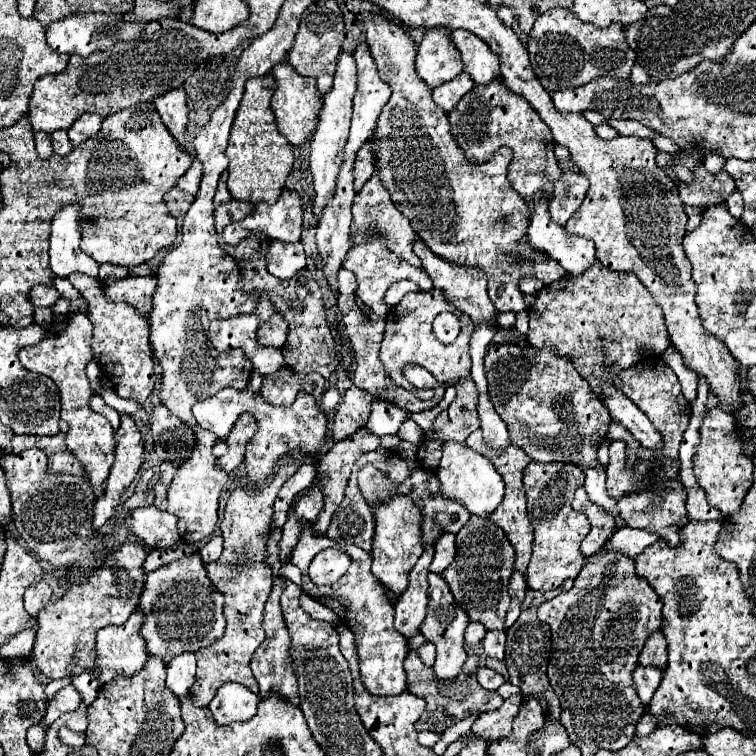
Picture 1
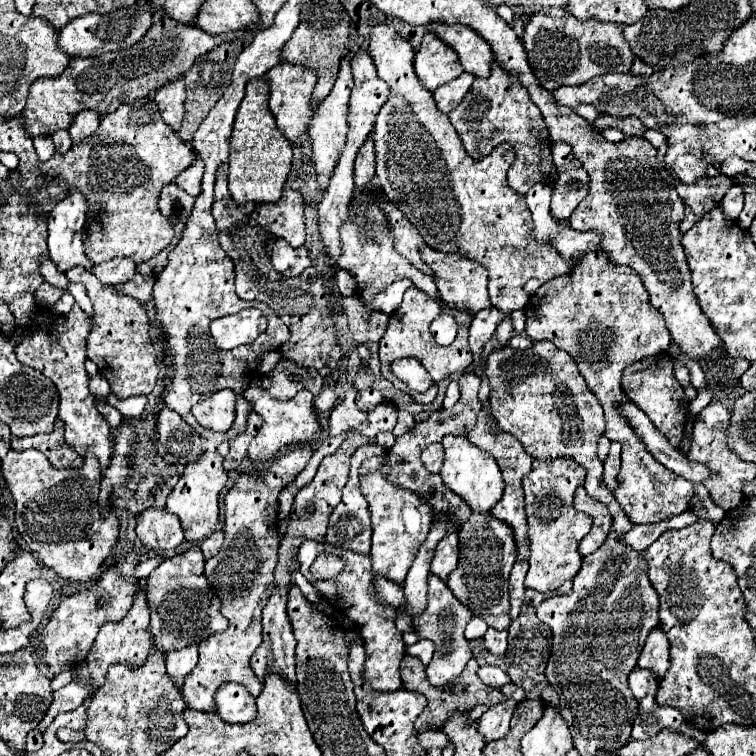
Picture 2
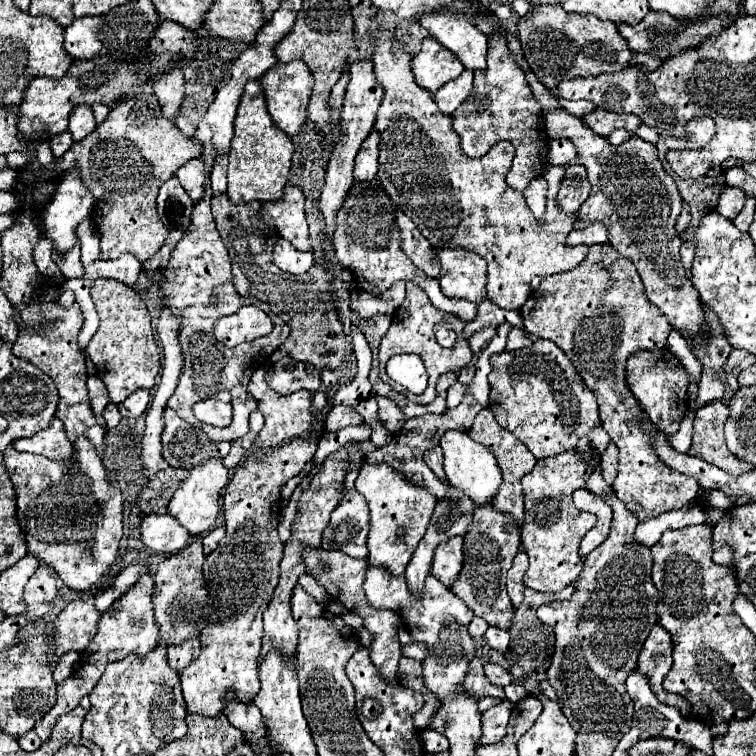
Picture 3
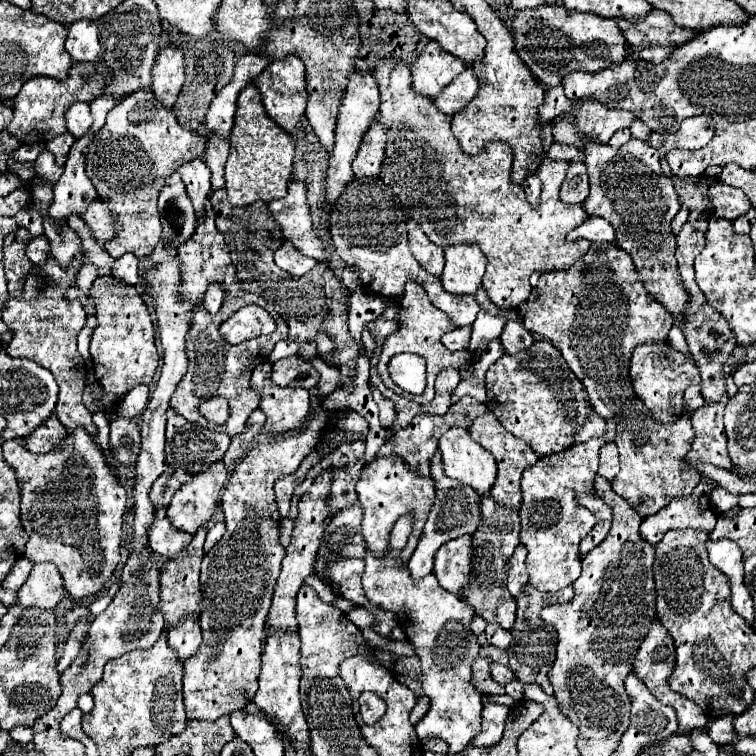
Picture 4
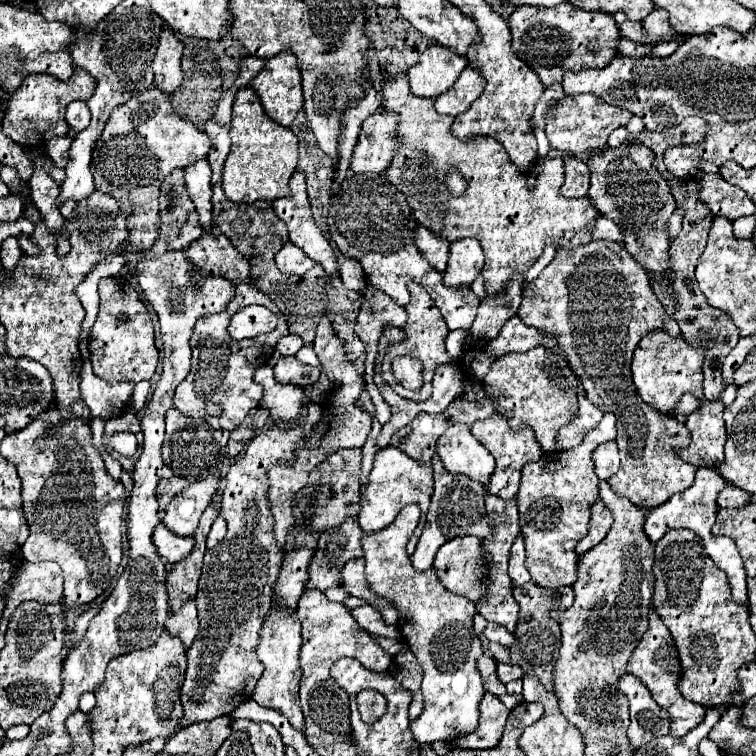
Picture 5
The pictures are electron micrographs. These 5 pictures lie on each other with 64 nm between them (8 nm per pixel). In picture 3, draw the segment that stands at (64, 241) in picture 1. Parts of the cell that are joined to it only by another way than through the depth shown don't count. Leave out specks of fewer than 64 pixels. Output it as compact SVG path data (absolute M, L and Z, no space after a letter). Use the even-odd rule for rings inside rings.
M72 170L70 174L64 176L64 180L58 184L58 190L52 198L52 202L46 206L44 214L42 214L42 220L44 220L44 234L46 238L52 240L52 248L62 256L66 254L68 250L72 250L76 244L78 244L78 238L76 238L76 226L80 222L84 222L92 210L92 194L86 190L86 186L82 184L80 180L80 174L76 170Z

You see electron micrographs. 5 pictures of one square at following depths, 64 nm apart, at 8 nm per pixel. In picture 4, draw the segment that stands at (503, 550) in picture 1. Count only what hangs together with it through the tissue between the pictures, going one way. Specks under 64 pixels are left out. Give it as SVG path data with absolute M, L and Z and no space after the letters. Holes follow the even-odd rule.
M490 496L480 500L480 528L472 534L472 568L468 584L464 586L460 598L474 608L478 616L486 622L500 624L502 628L510 630L516 618L516 600L510 596L506 588L506 572L508 562L520 544L520 516L516 510L498 506Z

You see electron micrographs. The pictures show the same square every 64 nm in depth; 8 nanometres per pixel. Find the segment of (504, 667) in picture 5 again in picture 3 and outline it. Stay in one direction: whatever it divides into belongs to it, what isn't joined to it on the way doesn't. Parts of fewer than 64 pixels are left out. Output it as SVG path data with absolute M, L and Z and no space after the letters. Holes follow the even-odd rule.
M484 664L484 676L486 676L492 684L496 684L496 686L506 686L506 684L512 682L510 672L504 670L504 668L498 666L498 664Z

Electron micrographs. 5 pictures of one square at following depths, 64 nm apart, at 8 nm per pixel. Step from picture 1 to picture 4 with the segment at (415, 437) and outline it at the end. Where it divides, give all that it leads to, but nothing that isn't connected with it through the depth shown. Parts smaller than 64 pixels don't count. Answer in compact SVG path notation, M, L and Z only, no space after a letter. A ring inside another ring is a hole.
M372 388L372 396L374 396L374 402L376 402L378 408L380 408L380 424L382 424L384 428L390 428L390 426L394 424L394 418L396 418L396 408L394 408L394 404L392 404L388 398L384 398L380 392L376 392L376 388Z

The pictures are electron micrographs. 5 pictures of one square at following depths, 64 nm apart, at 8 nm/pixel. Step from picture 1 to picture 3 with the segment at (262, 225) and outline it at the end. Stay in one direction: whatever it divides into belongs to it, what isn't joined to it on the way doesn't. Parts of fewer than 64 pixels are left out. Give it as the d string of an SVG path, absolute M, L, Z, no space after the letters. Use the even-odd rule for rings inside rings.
M286 186L284 196L276 202L264 202L260 218L278 230L296 250L312 250L308 238L308 224L304 214L304 194L296 186Z

